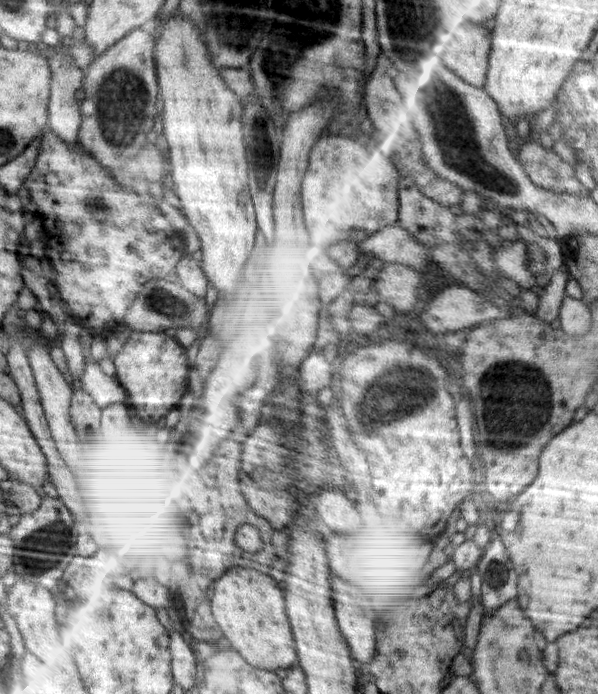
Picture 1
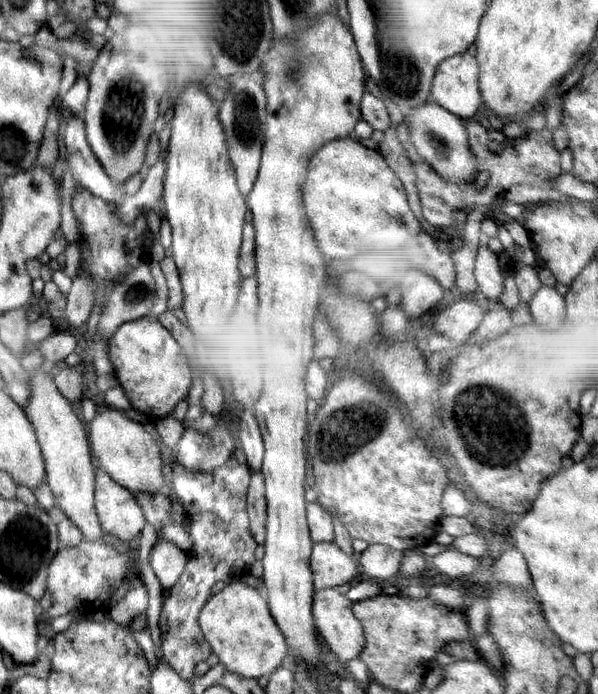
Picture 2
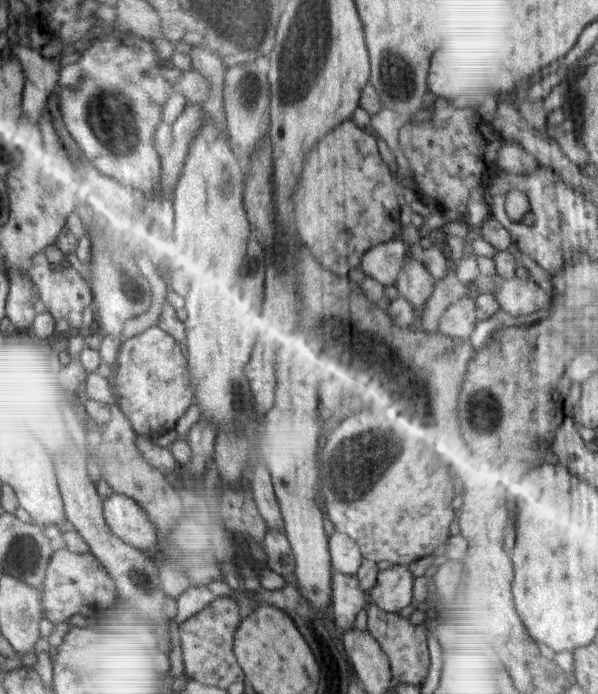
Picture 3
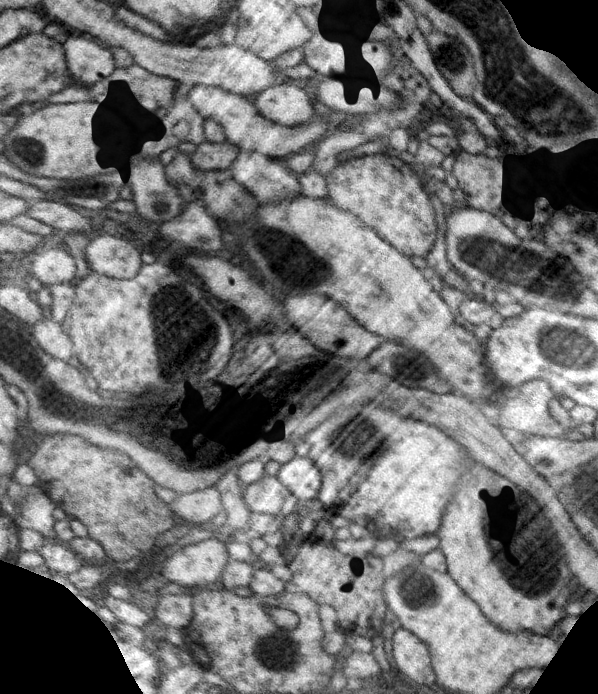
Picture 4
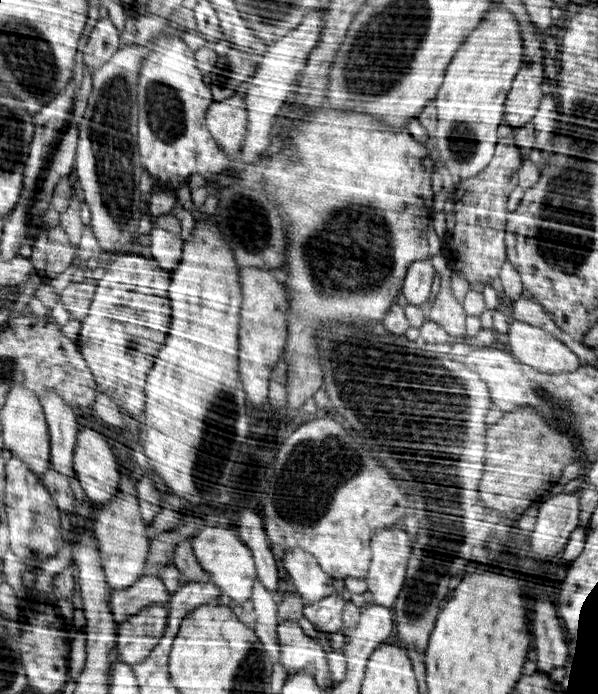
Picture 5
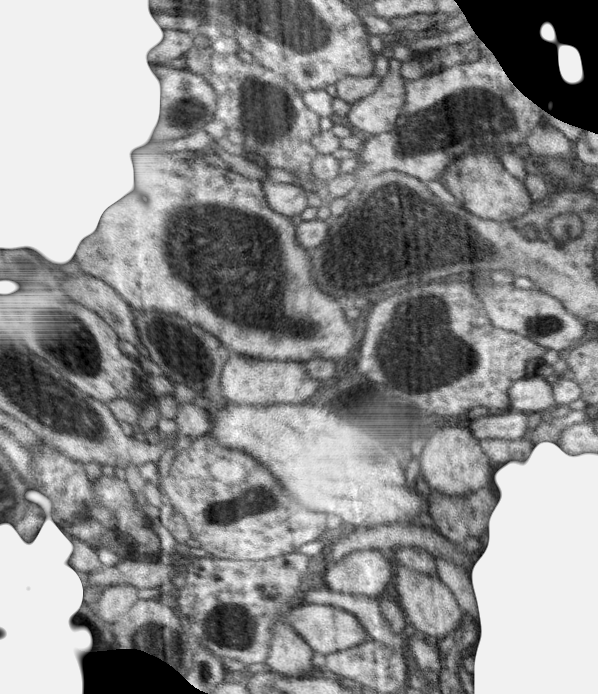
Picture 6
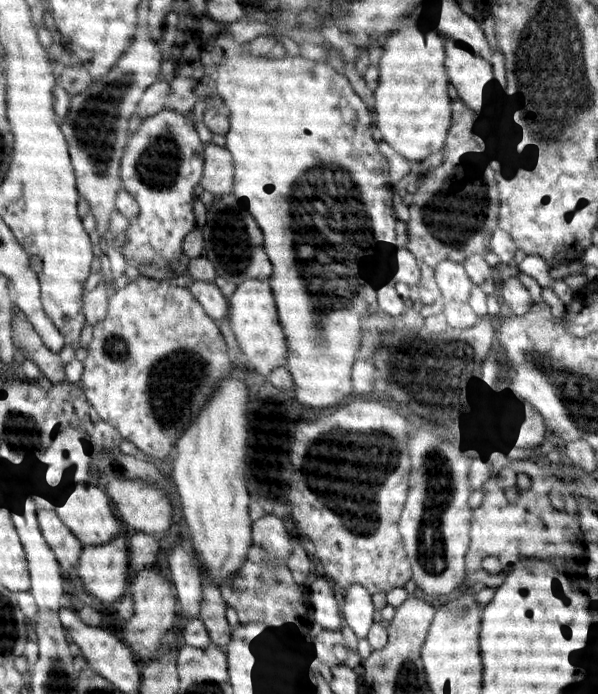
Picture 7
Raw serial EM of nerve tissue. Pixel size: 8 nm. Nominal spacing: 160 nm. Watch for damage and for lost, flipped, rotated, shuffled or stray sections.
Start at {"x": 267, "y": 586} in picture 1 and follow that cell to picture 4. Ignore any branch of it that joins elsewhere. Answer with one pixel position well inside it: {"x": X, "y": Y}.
{"x": 71, "y": 140}

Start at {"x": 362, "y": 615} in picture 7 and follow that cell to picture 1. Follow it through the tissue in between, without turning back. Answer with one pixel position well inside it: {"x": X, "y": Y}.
{"x": 340, "y": 517}

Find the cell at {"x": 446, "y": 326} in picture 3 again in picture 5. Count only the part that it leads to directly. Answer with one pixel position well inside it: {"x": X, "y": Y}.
{"x": 580, "y": 406}

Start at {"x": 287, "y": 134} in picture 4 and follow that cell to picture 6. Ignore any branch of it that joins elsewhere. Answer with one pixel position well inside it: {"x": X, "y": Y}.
{"x": 431, "y": 607}

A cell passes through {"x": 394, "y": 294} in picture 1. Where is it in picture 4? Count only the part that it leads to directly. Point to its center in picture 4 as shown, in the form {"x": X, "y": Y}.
{"x": 269, "y": 495}

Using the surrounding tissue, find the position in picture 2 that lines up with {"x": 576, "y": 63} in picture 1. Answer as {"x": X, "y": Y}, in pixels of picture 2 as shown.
{"x": 557, "y": 85}

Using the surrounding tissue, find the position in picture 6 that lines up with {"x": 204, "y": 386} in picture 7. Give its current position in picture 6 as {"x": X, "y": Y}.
{"x": 285, "y": 459}

